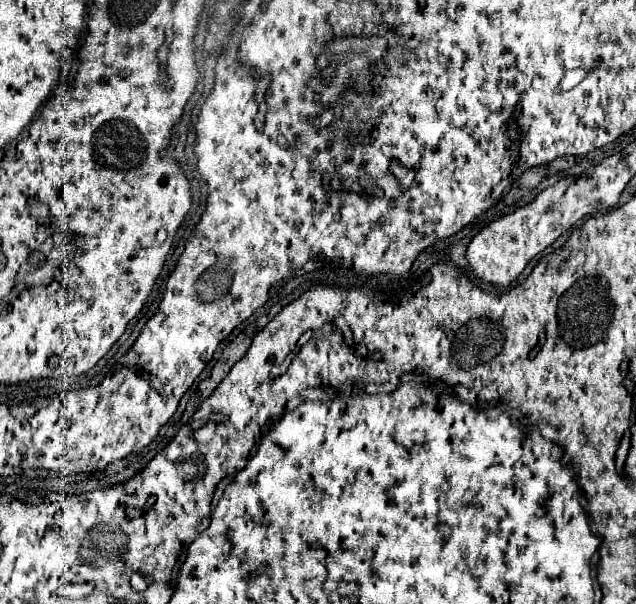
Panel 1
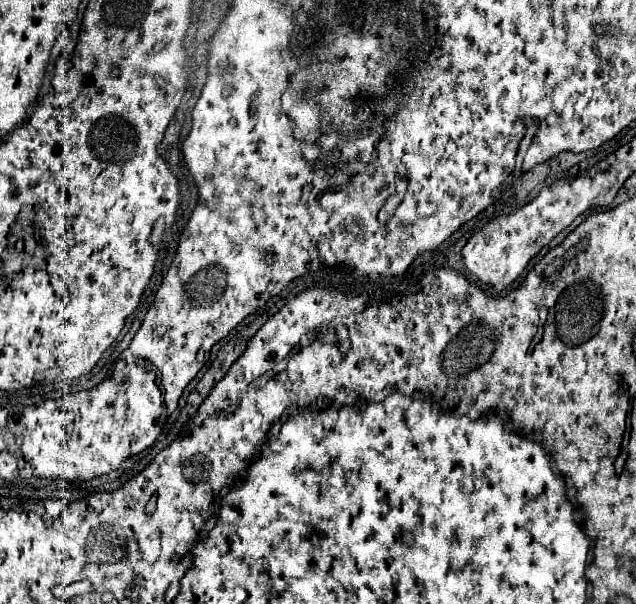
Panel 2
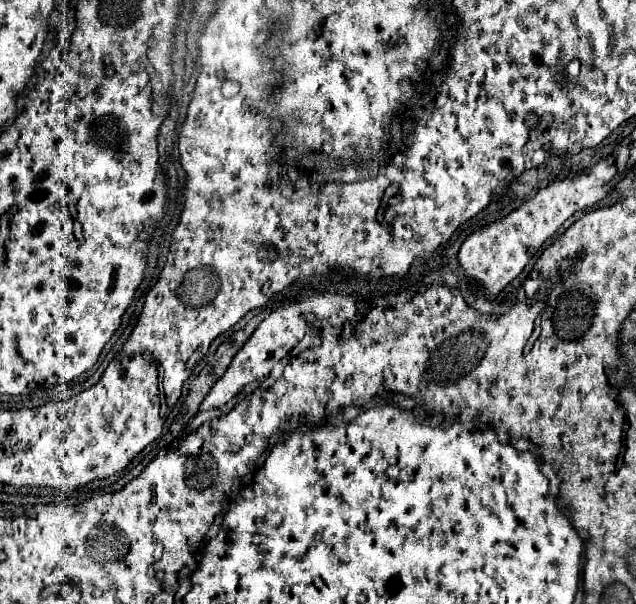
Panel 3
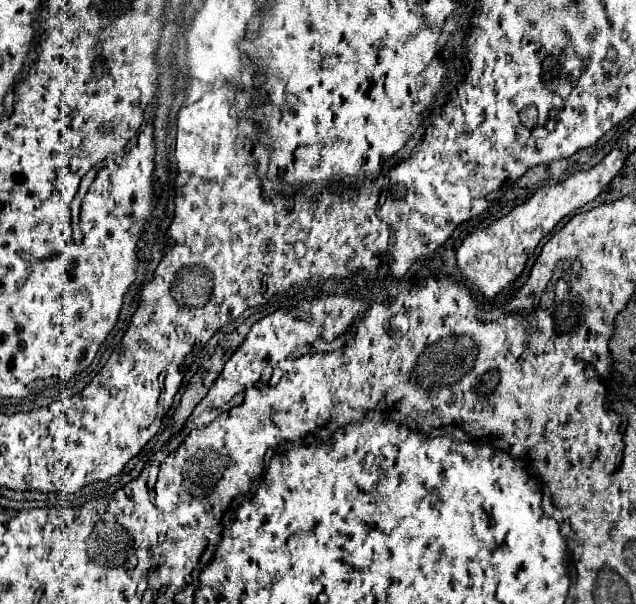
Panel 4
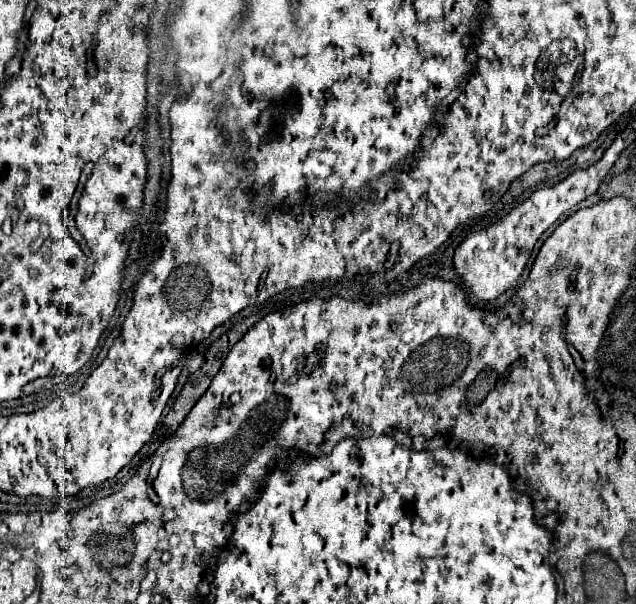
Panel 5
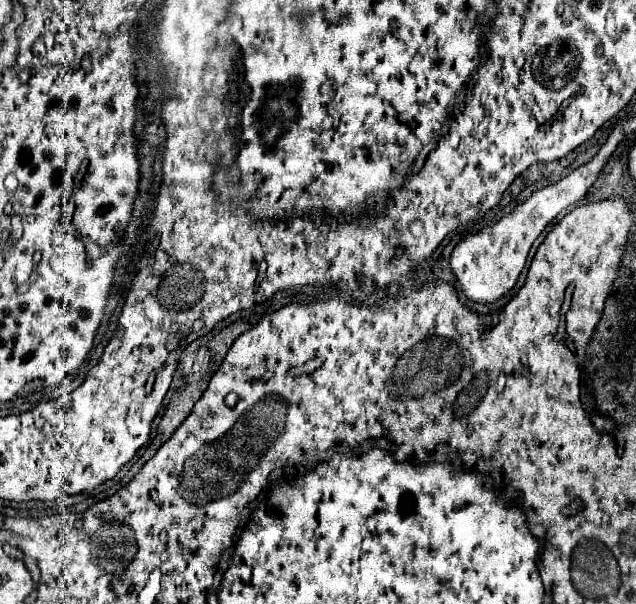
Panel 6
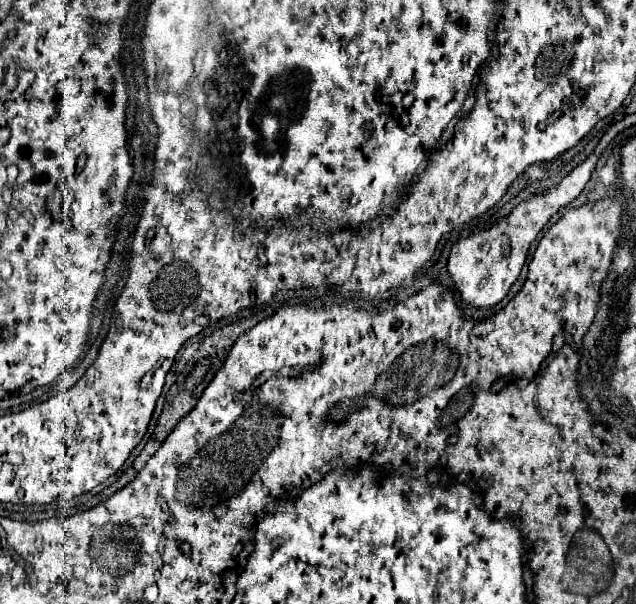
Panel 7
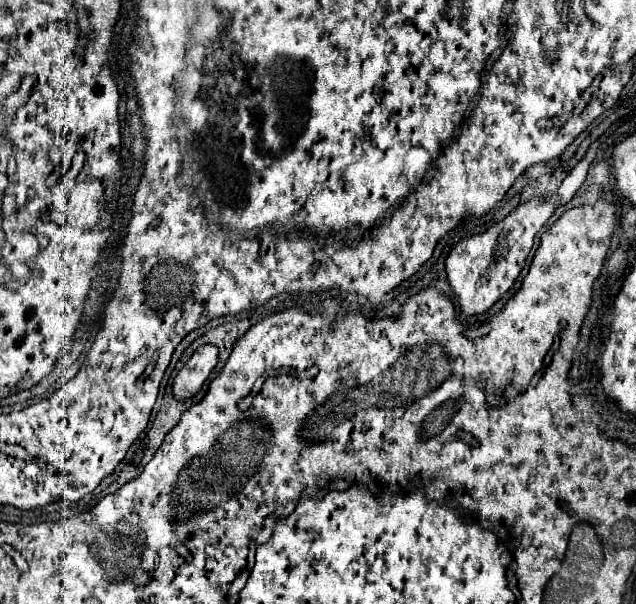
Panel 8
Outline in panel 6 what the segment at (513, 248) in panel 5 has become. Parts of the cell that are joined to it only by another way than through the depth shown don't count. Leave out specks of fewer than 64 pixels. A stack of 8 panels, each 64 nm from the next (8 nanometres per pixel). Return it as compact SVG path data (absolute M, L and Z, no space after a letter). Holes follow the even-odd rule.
M600 148L600 152L590 160L588 164L576 168L570 172L566 178L562 178L558 184L546 186L536 190L526 202L518 204L510 214L506 214L502 220L498 220L494 226L480 230L478 234L466 236L452 252L450 258L450 268L456 274L462 292L480 304L486 302L496 302L502 298L516 282L518 276L526 264L528 252L532 248L532 242L540 236L540 232L568 206L580 202L588 190L594 186L596 178L612 158L616 148Z

